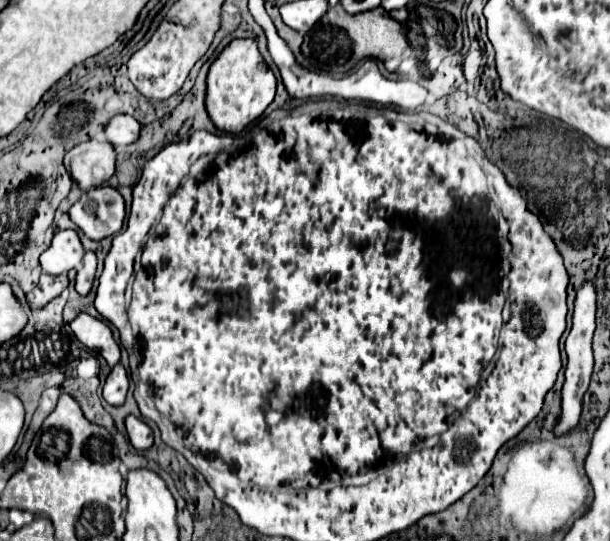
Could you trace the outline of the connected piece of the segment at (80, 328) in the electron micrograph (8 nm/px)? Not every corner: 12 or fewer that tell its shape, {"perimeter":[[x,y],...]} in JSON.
{"perimeter":[[89,313],[71,321],[75,337],[109,367],[121,349],[109,325]]}

